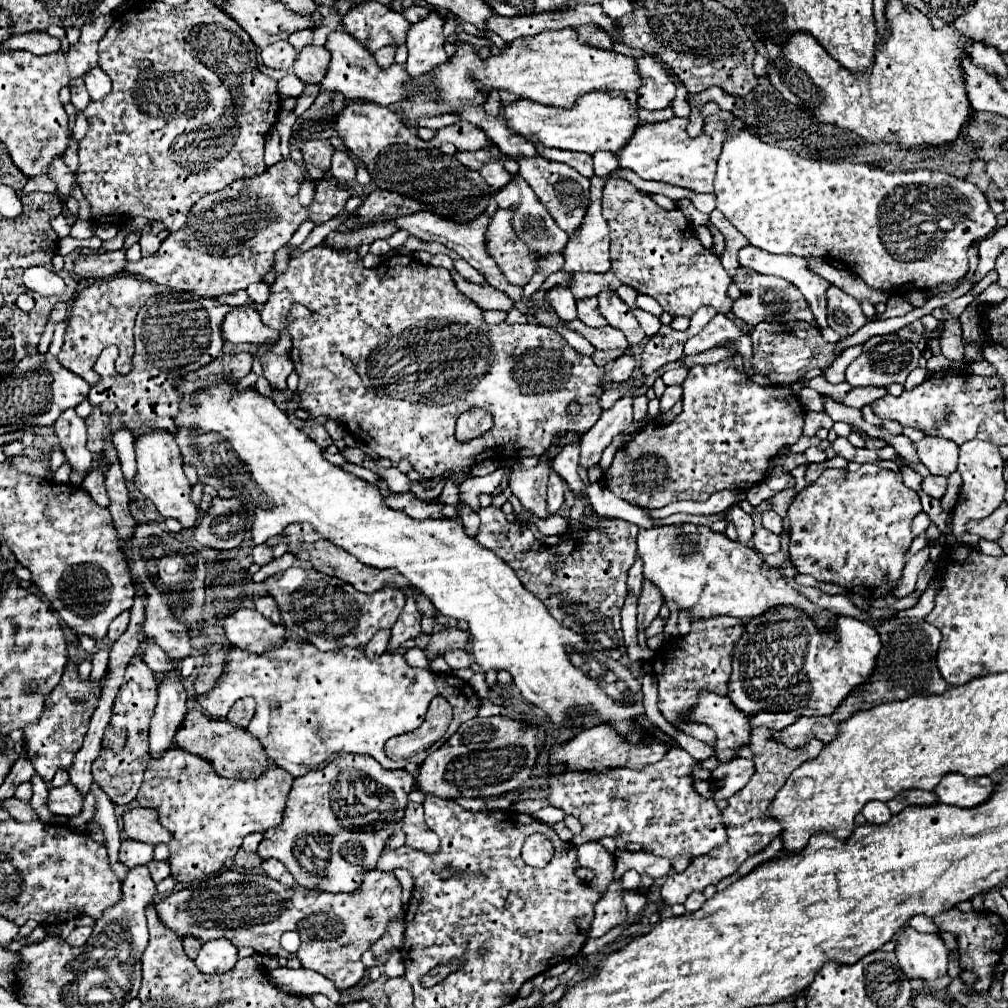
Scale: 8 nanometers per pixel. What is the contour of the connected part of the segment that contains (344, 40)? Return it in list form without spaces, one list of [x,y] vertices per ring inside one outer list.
[[[338,28],[338,30],[330,32],[324,46],[326,46],[326,50],[330,50],[332,60],[330,60],[330,68],[324,76],[324,80],[320,84],[320,92],[342,92],[350,100],[362,98],[362,100],[378,102],[382,106],[390,106],[390,104],[398,102],[402,98],[402,94],[406,94],[402,88],[402,84],[408,82],[408,74],[406,74],[404,66],[392,64],[388,70],[380,70],[374,56],[362,44],[358,44],[356,38],[350,38],[350,34],[346,30]]]

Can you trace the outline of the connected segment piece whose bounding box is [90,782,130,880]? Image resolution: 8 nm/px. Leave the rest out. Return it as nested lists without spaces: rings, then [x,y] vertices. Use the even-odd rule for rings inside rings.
[[[92,782],[90,786],[90,794],[96,798],[96,810],[94,810],[94,820],[102,834],[104,834],[104,840],[106,840],[106,850],[108,850],[108,858],[110,858],[110,868],[114,870],[114,874],[124,880],[126,874],[128,874],[128,866],[122,866],[122,862],[118,862],[118,850],[120,850],[120,828],[118,828],[118,822],[116,822],[116,814],[114,814],[114,804],[110,802],[110,798],[106,796],[106,792],[96,784]]]

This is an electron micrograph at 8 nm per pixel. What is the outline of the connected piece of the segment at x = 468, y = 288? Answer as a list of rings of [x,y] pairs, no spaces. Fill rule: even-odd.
[[[452,270],[452,278],[454,278],[458,290],[462,294],[466,294],[472,302],[476,302],[482,310],[504,310],[504,312],[508,312],[512,308],[510,298],[506,298],[506,294],[502,294],[500,290],[494,290],[490,284],[484,284],[484,286],[470,284],[456,270]]]

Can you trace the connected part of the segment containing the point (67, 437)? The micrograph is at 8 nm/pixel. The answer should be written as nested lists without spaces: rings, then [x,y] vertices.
[[[72,408],[62,412],[54,422],[56,436],[60,440],[60,448],[72,470],[86,476],[90,472],[92,454],[86,448],[86,426],[84,418],[80,418]]]

